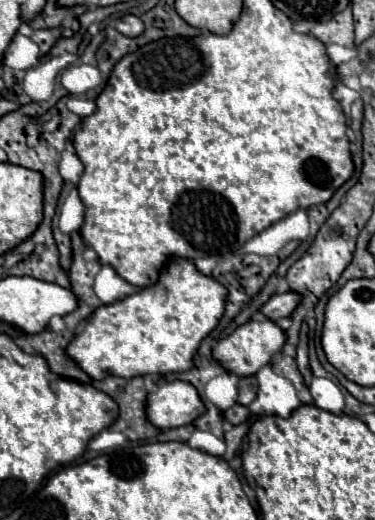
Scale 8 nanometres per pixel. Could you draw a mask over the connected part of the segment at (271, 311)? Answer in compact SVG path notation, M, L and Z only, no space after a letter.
M285 292L285 294L273 294L263 306L261 306L261 314L267 320L279 320L285 316L291 316L293 308L297 306L297 296L293 296L293 292Z

